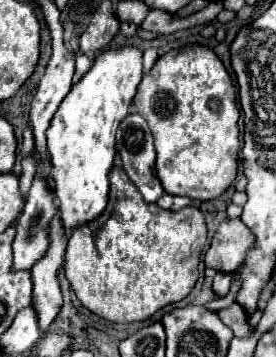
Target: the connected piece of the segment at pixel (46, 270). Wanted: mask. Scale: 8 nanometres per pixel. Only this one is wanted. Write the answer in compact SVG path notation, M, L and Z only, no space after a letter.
M57 215L51 221L49 235L51 235L49 251L31 269L33 305L37 307L41 331L47 331L51 327L51 323L55 321L55 317L63 305L63 297L61 297L61 289L59 289L59 281L57 281L57 271L63 263L67 235L65 235L65 231L61 227L61 219L57 219Z

